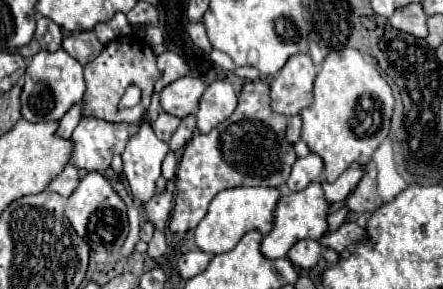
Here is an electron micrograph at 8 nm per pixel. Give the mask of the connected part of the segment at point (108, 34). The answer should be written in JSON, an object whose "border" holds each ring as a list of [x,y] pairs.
{"border":[[[99,23],[99,25],[95,25],[95,29],[93,29],[95,33],[97,33],[97,37],[99,37],[99,41],[103,43],[103,45],[107,45],[109,41],[113,41],[115,39],[115,33],[109,29],[109,25],[107,23]]]}

